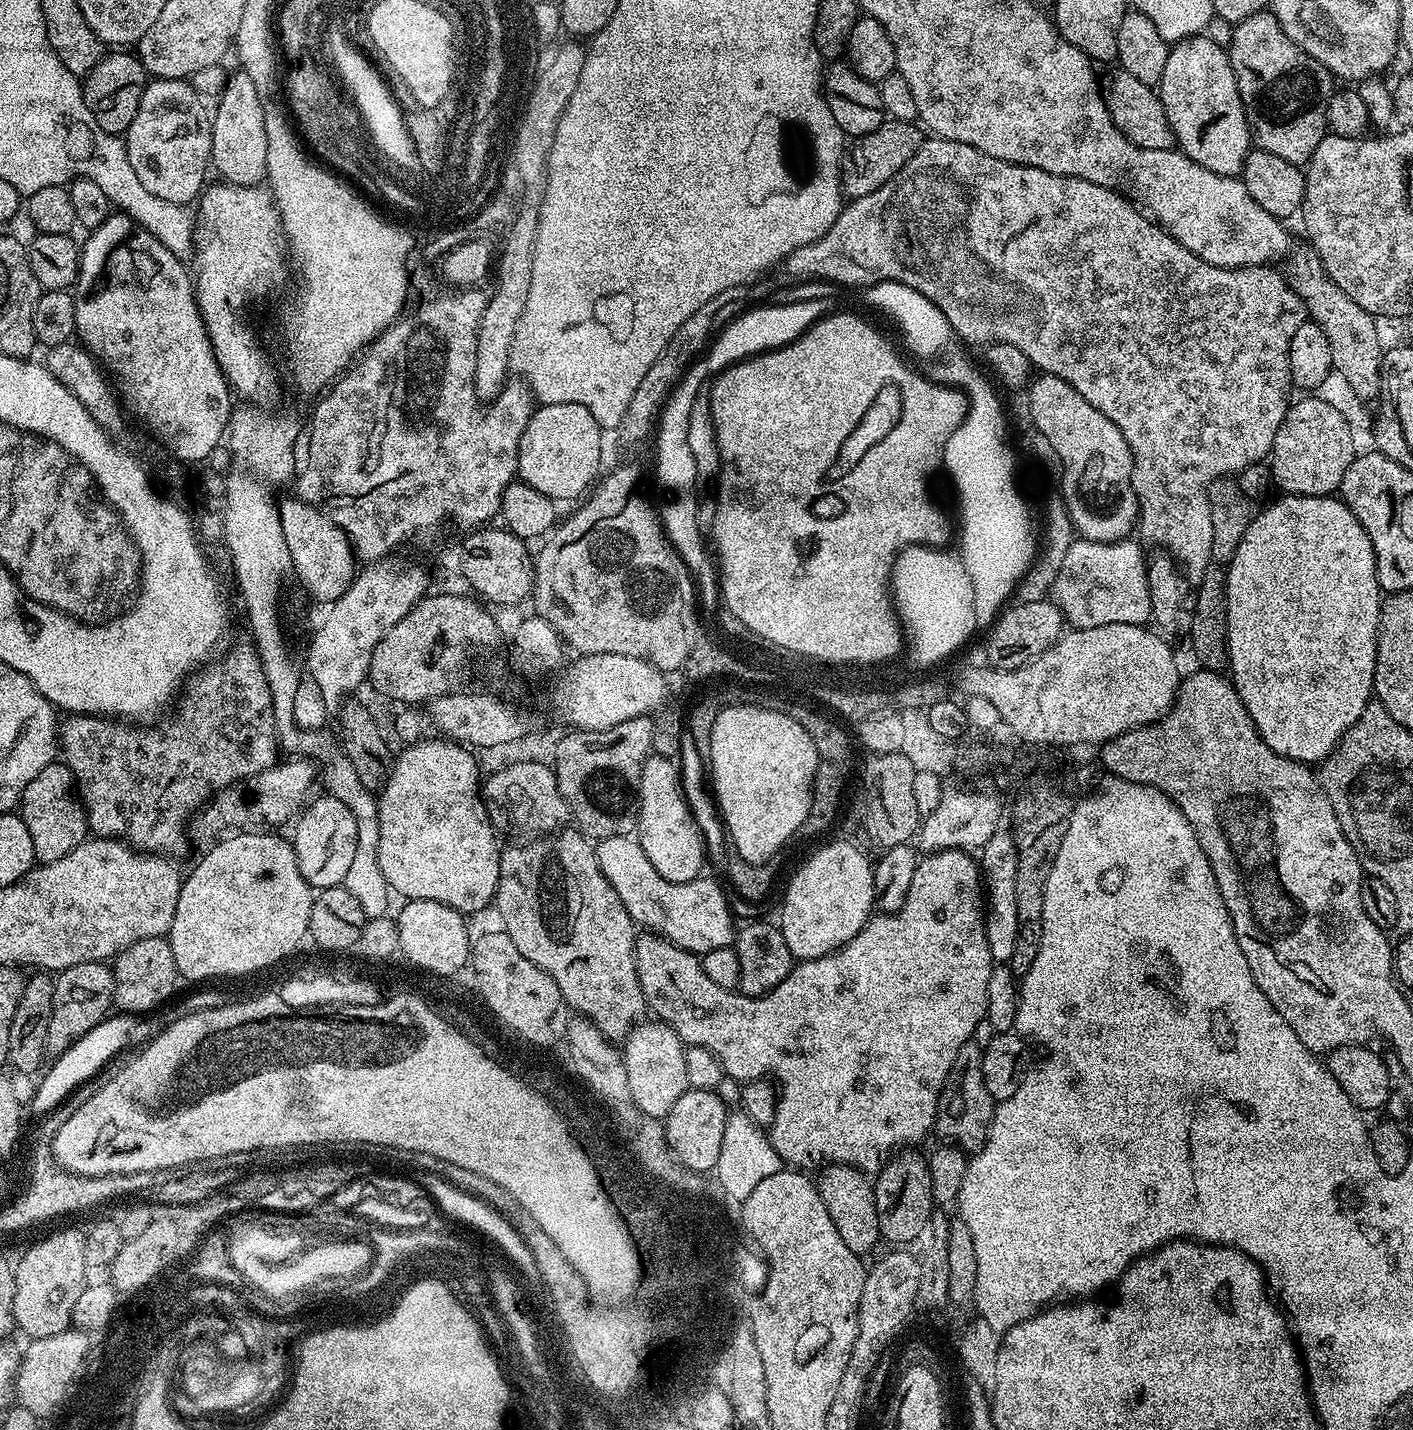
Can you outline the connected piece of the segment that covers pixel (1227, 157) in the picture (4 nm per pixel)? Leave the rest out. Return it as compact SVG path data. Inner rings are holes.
M1207 34L1191 36L1177 40L1169 47L1166 70L1162 70L1158 85L1158 102L1166 110L1168 125L1172 127L1179 151L1184 155L1219 176L1236 176L1243 169L1244 159L1254 144L1252 132L1248 129L1248 119L1228 53L1222 46L1216 45L1211 37Z

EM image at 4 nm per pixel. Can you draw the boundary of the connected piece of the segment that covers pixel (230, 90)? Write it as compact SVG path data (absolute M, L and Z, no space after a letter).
M243 70L229 75L228 85L220 93L216 104L216 116L212 121L211 167L221 172L229 184L259 185L268 174L268 143L266 142L265 101L262 93L250 82Z

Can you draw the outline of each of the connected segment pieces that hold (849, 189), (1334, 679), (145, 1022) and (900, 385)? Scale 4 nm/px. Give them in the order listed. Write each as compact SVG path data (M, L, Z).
M891 118L885 119L884 124L878 126L878 130L870 130L870 134L855 137L851 141L852 149L850 149L850 144L846 152L846 159L840 165L843 195L855 198L878 190L878 186L894 178L894 174L898 174L898 170L902 170L902 166L906 166L906 162L910 162L914 154L918 154L925 139L925 133L919 123Z
M1335 495L1330 496L1290 496L1279 497L1281 500L1273 502L1269 508L1258 511L1251 517L1248 528L1238 536L1235 541L1236 549L1232 552L1232 561L1226 564L1226 579L1224 593L1226 606L1224 617L1228 623L1228 663L1227 671L1230 673L1232 685L1236 688L1238 698L1246 706L1250 718L1256 727L1256 733L1282 758L1290 758L1297 764L1309 766L1319 765L1336 748L1336 744L1358 722L1362 710L1373 699L1372 683L1376 669L1376 635L1380 621L1380 606L1382 593L1378 574L1376 573L1376 559L1374 546L1358 518L1344 505L1343 499Z
M115 1013L105 1017L102 1023L98 1026L94 1026L93 1030L87 1031L86 1034L80 1039L76 1039L60 1056L55 1057L51 1063L52 1066L41 1075L42 1080L39 1082L34 1096L32 1098L32 1108L38 1113L38 1116L45 1116L50 1114L63 1102L68 1100L68 1098L78 1089L81 1085L85 1084L87 1081L92 1080L96 1075L99 1075L103 1071L104 1065L115 1057L117 1057L122 1050L130 1046L140 1046L147 1043L148 1040L155 1035L155 1033L161 1031L162 1023L159 1020L150 1016L135 1016L131 1013Z
M840 312L836 316L836 348L832 345L832 340L828 337L831 330L831 319L825 318L816 324L811 324L803 334L797 338L793 344L787 344L781 348L773 348L771 352L761 352L751 359L741 360L739 363L731 364L719 373L711 381L712 383L712 422L717 436L717 446L720 451L720 473L716 488L716 513L712 516L712 536L710 532L710 544L714 549L714 560L718 565L718 592L722 597L722 604L732 611L732 616L736 620L741 620L745 629L756 629L758 632L765 632L775 636L781 642L786 642L790 648L801 648L802 650L818 650L824 656L834 658L858 658L861 662L868 660L888 660L891 656L896 656L902 652L902 625L900 618L896 614L892 603L892 593L890 591L890 577L892 575L892 563L896 560L896 553L904 548L911 548L913 544L925 546L944 546L949 543L948 539L948 516L936 505L936 500L932 497L932 475L936 472L936 467L941 467L944 458L944 447L946 442L950 442L950 434L962 426L962 422L968 413L968 397L955 386L945 386L935 379L927 380L924 376L919 376L912 368L907 368L900 361L900 356L884 341L884 336L876 328L871 328L860 316L851 316L848 312Z

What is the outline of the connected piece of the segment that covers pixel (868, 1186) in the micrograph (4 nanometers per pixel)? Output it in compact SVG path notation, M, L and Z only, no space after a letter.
M829 1164L821 1167L819 1172L820 1177L815 1177L814 1183L826 1206L826 1214L830 1214L830 1222L834 1222L838 1230L838 1238L842 1238L842 1242L846 1242L846 1246L850 1246L850 1250L857 1254L864 1254L876 1243L881 1243L873 1181L860 1169L848 1164Z

